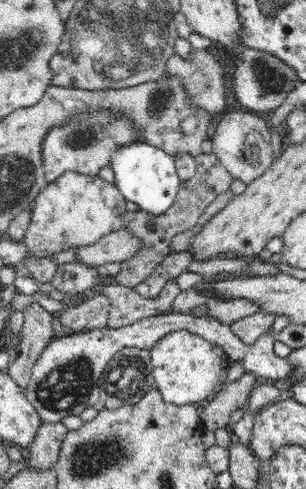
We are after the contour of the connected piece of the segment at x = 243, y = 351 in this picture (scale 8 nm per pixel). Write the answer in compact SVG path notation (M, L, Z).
M174 312L145 318L122 328L106 326L103 329L89 329L82 334L63 334L52 339L33 366L30 382L24 390L25 397L40 415L42 423L54 424L62 422L66 416L80 416L86 408L94 407L99 402L103 370L119 350L128 347L151 349L163 336L179 330L200 335L217 346L229 361L242 360L245 370L258 377L284 380L290 376L288 359L274 355L274 336L263 333L254 344L246 345L230 331L227 324L216 319Z

